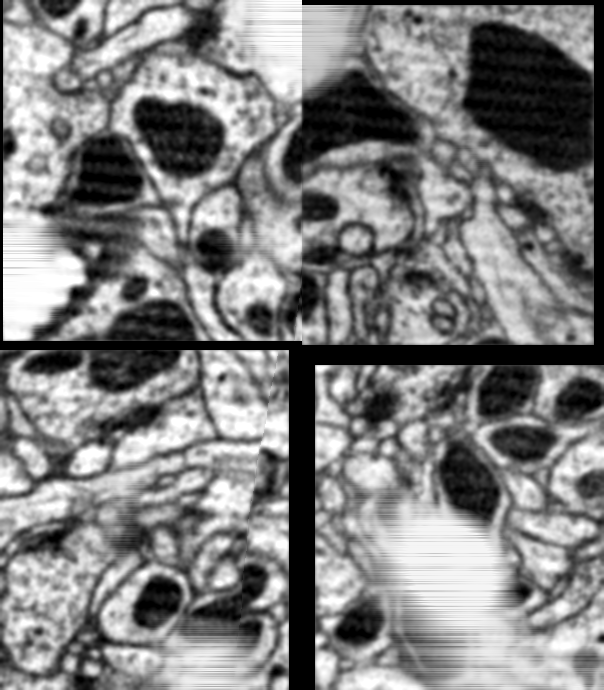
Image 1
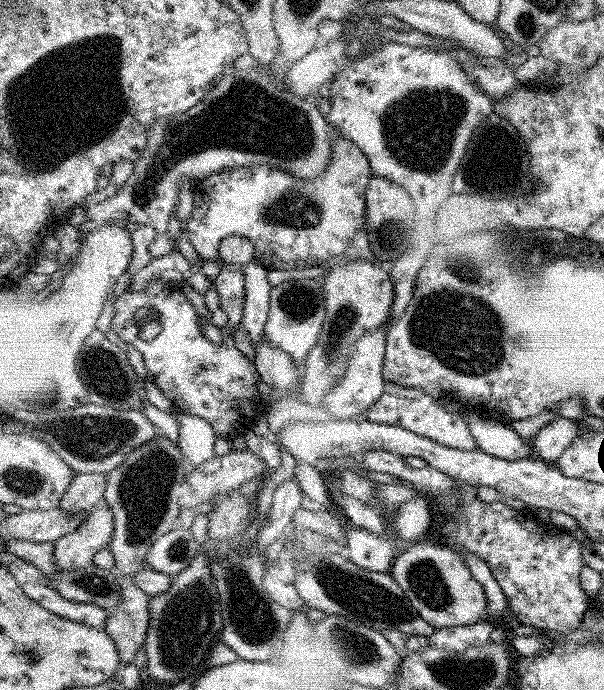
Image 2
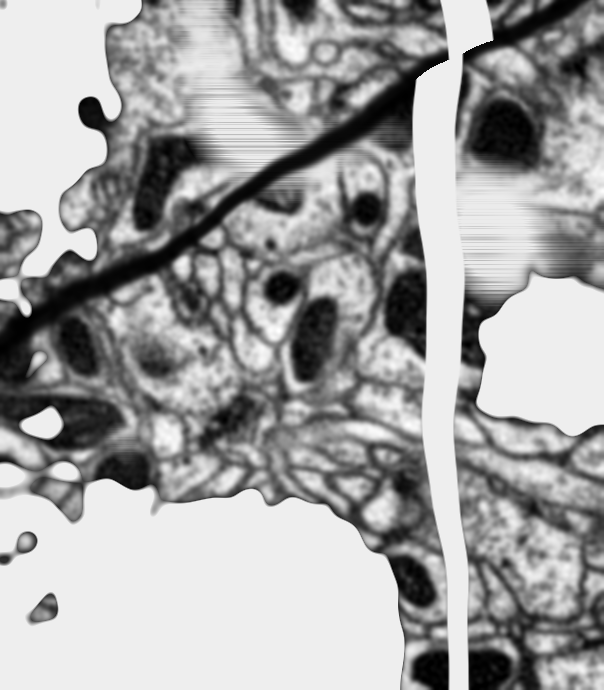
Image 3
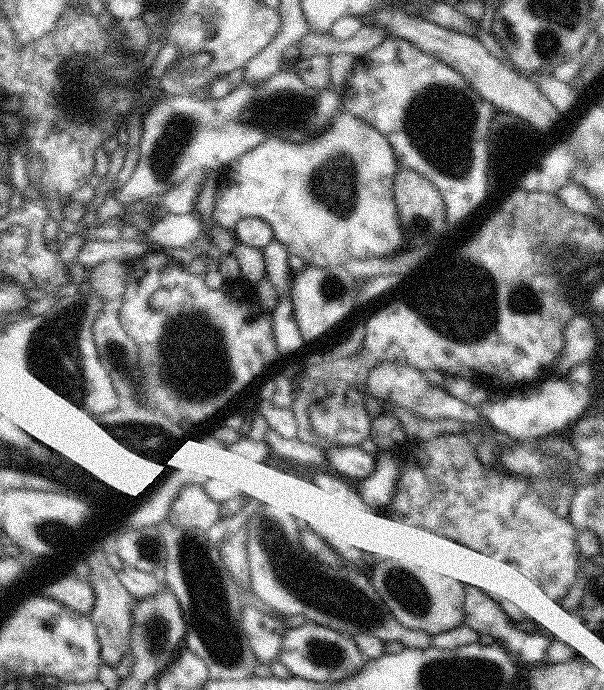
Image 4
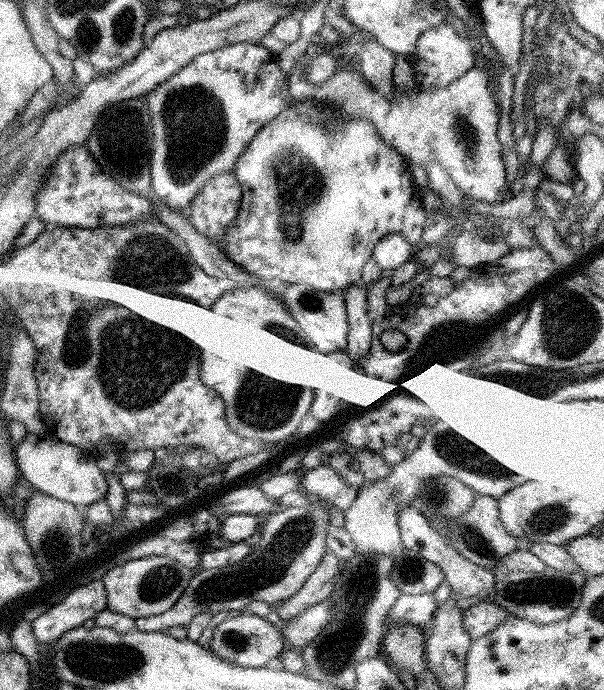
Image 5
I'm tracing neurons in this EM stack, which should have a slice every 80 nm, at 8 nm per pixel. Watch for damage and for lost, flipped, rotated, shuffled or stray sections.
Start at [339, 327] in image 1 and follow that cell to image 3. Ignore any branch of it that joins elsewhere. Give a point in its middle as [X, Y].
[233, 277]

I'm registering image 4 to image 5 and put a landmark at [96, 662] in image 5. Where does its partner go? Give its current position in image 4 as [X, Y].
[478, 677]

